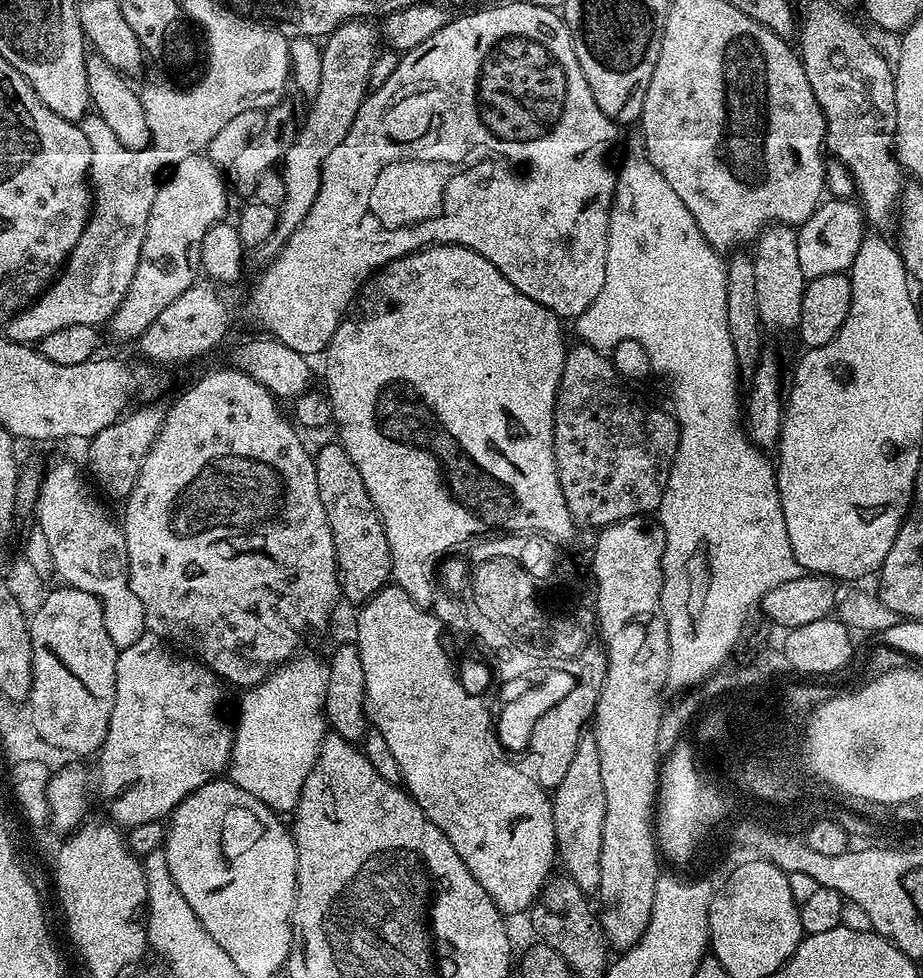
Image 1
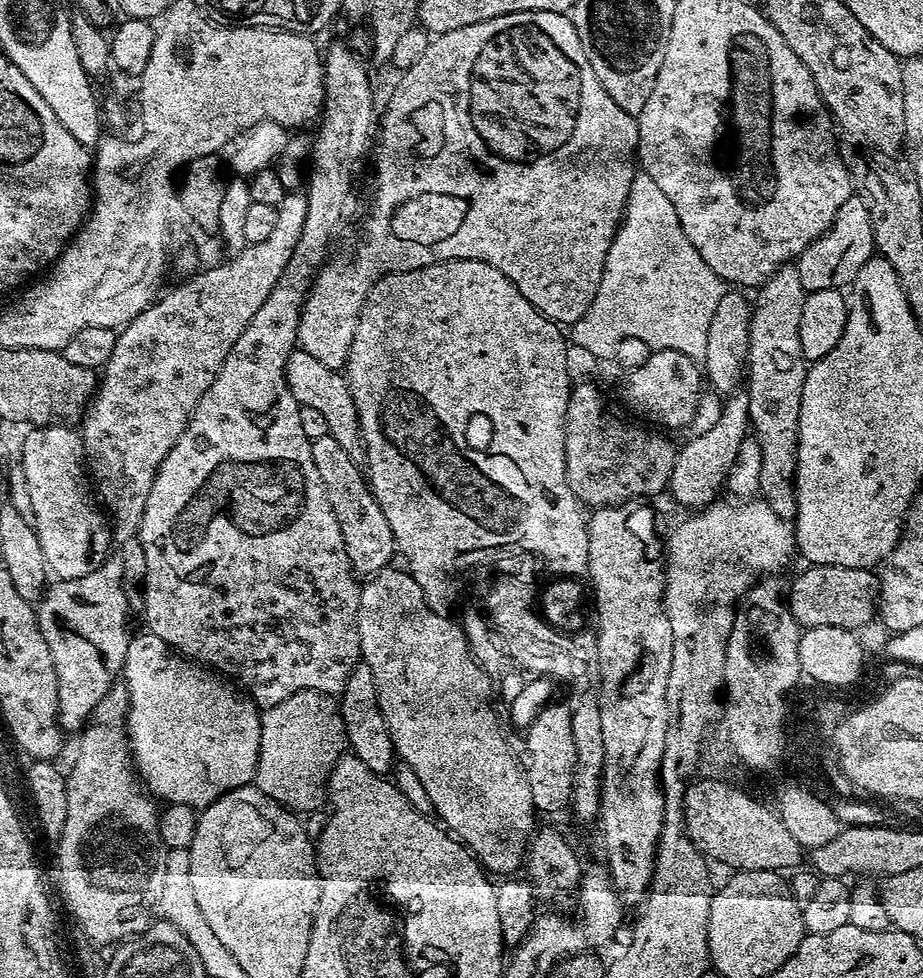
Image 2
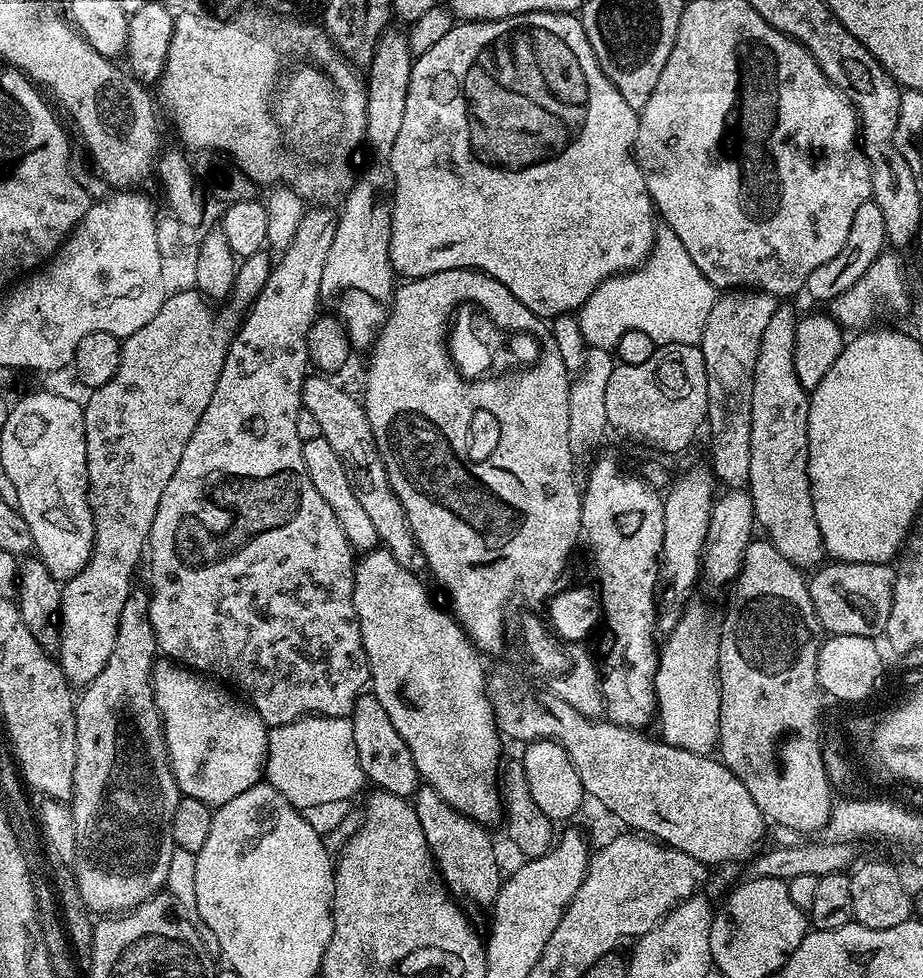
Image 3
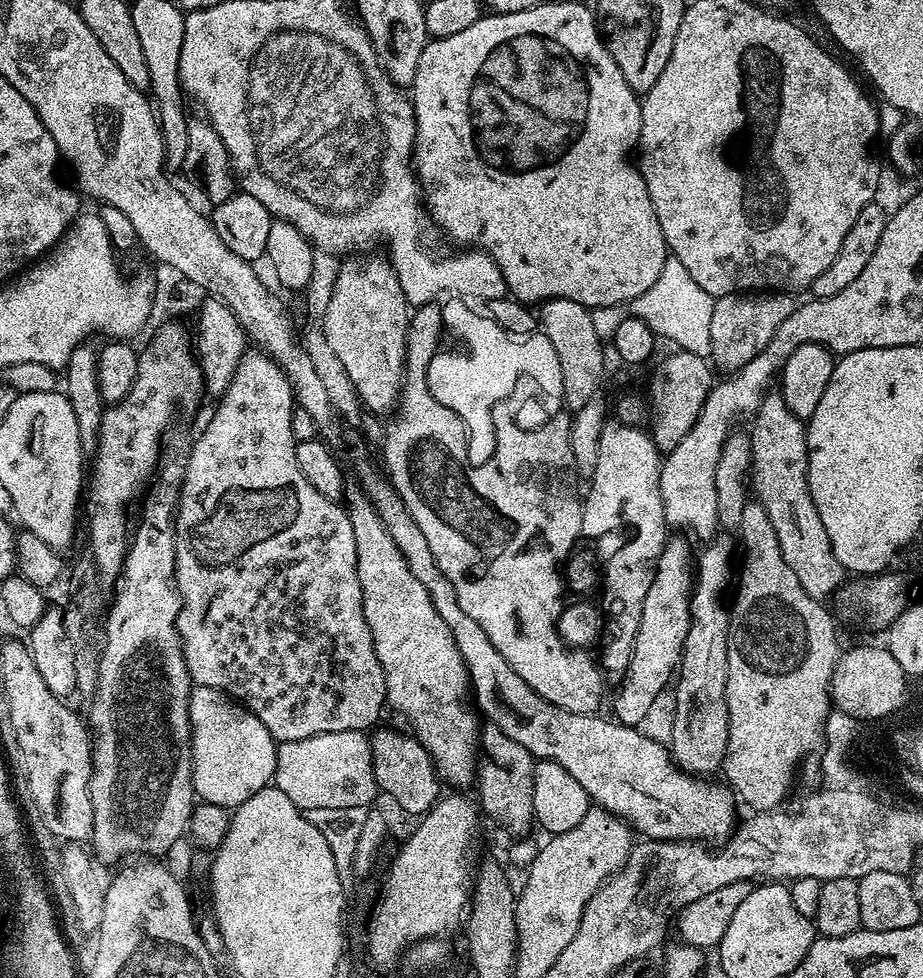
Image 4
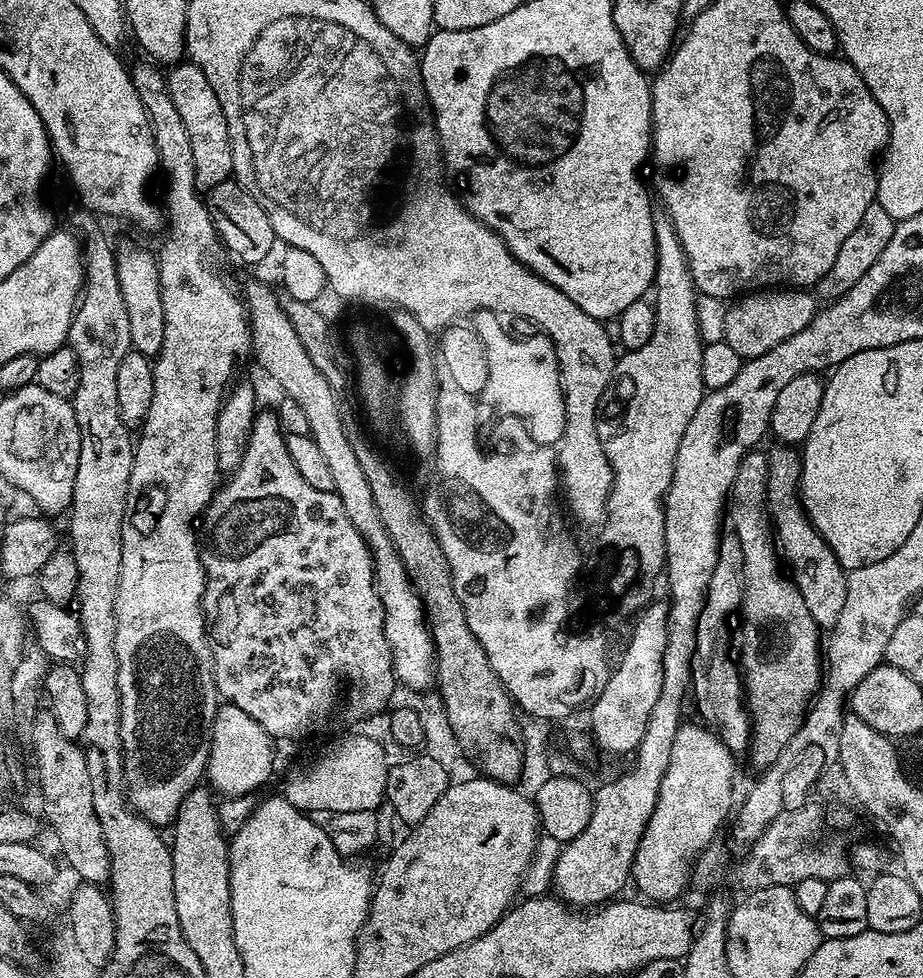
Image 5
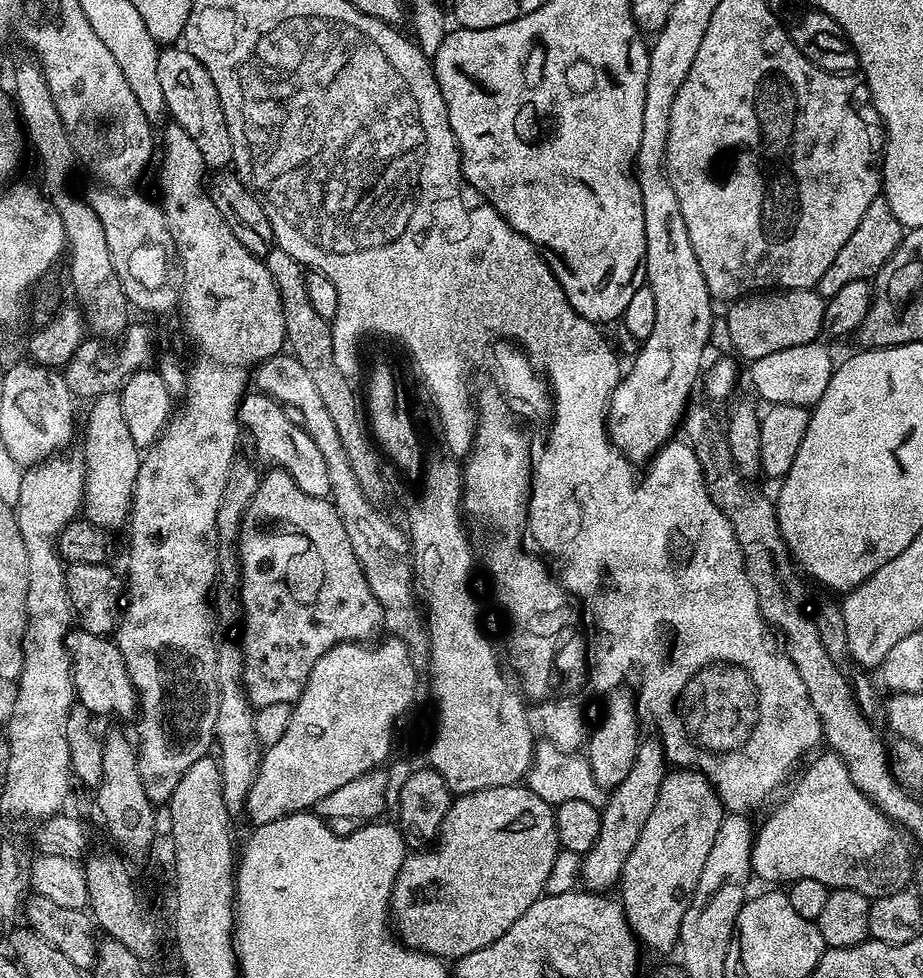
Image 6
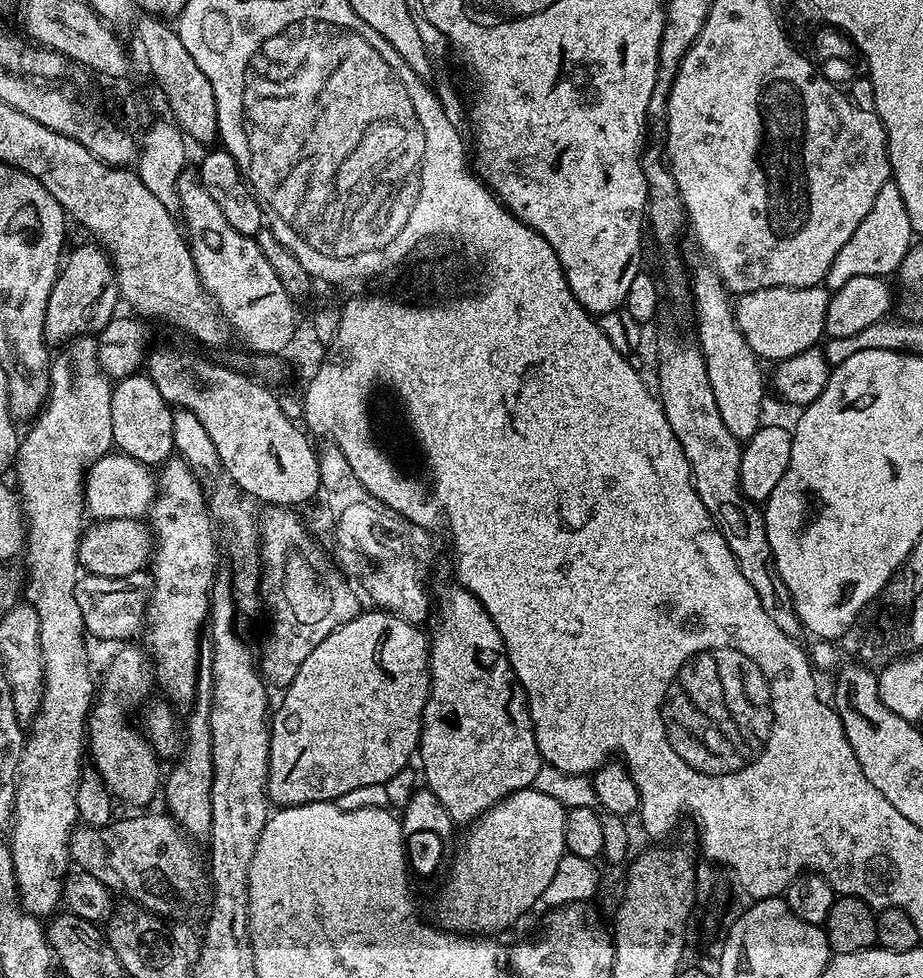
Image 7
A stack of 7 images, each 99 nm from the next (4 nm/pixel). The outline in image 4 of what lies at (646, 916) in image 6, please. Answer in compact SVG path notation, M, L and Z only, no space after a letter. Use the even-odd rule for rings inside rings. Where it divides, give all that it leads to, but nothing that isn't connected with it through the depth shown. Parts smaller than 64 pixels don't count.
M720 534L705 548L708 549L705 550L701 560L699 557L698 567L694 572L690 630L686 634L684 655L678 669L678 679L674 684L676 713L672 716L672 744L670 743L672 759L684 771L701 778L719 773L724 763L724 756L728 753L726 674L728 631L732 617L730 589L734 584L734 560L732 564L734 540L731 535Z

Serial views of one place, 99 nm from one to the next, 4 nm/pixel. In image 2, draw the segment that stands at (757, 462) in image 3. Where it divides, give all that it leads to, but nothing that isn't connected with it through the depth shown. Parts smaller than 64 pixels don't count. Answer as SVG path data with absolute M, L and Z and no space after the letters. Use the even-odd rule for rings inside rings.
M795 263L785 264L779 268L776 273L761 284L758 289L760 297L755 298L754 307L752 308L752 320L749 323L749 350L746 363L746 391L750 398L750 414L748 415L751 429L755 432L757 439L762 446L762 474L760 475L760 492L762 499L770 506L770 510L774 510L774 514L778 514L778 518L789 522L796 519L796 463L798 462L798 418L802 410L802 386L806 382L806 374L808 373L809 361L804 359L802 354L802 338L798 338L798 325L802 323L802 306L804 305L804 297L806 295L802 282L798 279L798 270Z

